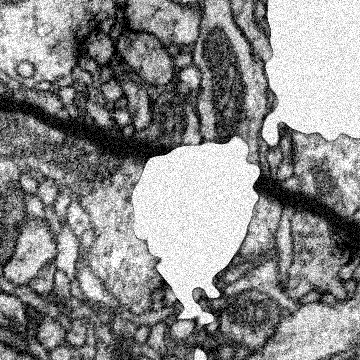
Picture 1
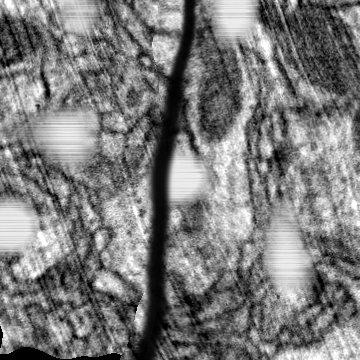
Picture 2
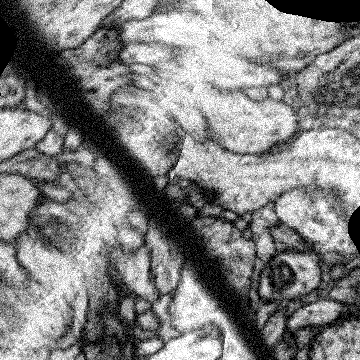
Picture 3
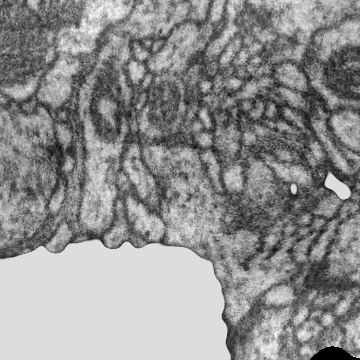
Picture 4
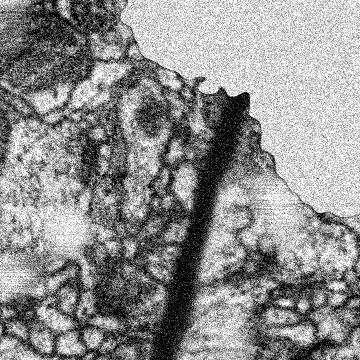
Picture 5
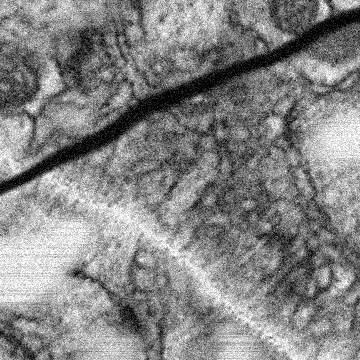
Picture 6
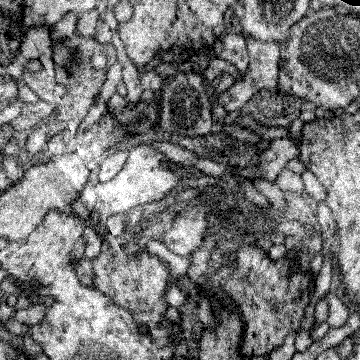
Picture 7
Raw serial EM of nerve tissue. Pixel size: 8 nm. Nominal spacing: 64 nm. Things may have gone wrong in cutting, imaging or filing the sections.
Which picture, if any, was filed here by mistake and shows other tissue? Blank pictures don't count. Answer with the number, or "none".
3

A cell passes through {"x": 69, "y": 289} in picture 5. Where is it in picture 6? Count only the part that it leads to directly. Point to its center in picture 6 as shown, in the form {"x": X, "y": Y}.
{"x": 322, "y": 275}

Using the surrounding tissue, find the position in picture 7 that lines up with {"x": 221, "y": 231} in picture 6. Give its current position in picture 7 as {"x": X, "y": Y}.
{"x": 235, "y": 257}

